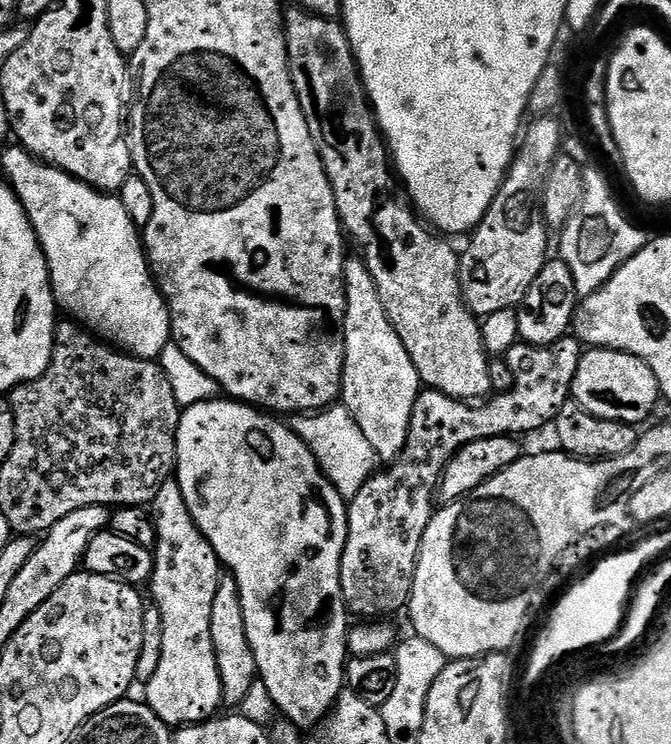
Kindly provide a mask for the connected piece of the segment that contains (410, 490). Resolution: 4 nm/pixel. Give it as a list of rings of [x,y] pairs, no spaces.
[[[569,334],[564,336],[561,340],[554,342],[548,346],[534,346],[533,344],[526,344],[523,342],[517,342],[508,353],[506,353],[506,359],[509,364],[510,372],[513,374],[513,384],[509,391],[497,393],[493,395],[485,404],[477,406],[469,406],[465,401],[451,399],[449,396],[442,394],[440,391],[434,391],[432,389],[425,389],[421,391],[419,398],[415,402],[414,410],[411,412],[410,430],[407,432],[407,442],[403,451],[390,465],[387,465],[386,470],[377,471],[373,473],[372,477],[367,480],[366,484],[358,490],[358,494],[354,499],[349,501],[347,505],[348,510],[348,526],[347,526],[347,538],[344,543],[343,556],[340,559],[340,585],[342,586],[342,594],[344,595],[344,604],[349,610],[349,613],[356,618],[388,618],[391,612],[396,612],[399,608],[403,609],[407,605],[408,601],[412,598],[412,583],[416,577],[416,562],[417,555],[420,553],[422,538],[426,526],[429,525],[432,517],[436,512],[436,491],[439,487],[439,480],[441,474],[444,472],[444,468],[450,457],[461,448],[462,445],[468,444],[470,441],[481,440],[486,437],[496,437],[502,435],[515,435],[520,436],[522,432],[532,432],[543,424],[551,425],[555,421],[558,410],[562,410],[562,406],[568,401],[572,395],[572,383],[574,382],[574,370],[578,370],[578,362],[582,355],[582,345],[575,335]]]

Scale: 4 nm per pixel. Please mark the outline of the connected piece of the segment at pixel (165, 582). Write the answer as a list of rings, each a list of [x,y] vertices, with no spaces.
[[[175,478],[165,480],[160,487],[151,502],[150,515],[156,528],[150,600],[162,614],[162,658],[158,658],[154,678],[146,682],[146,703],[169,726],[202,724],[221,711],[224,694],[210,638],[210,606],[214,606],[222,565],[198,530]]]

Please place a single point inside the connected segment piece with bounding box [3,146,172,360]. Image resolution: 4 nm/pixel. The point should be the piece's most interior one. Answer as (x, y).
(99, 273)

